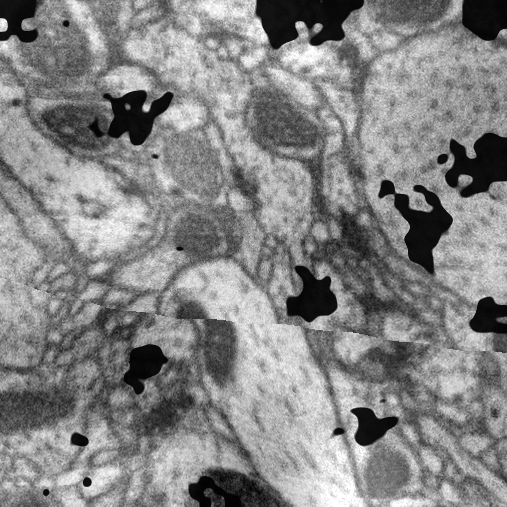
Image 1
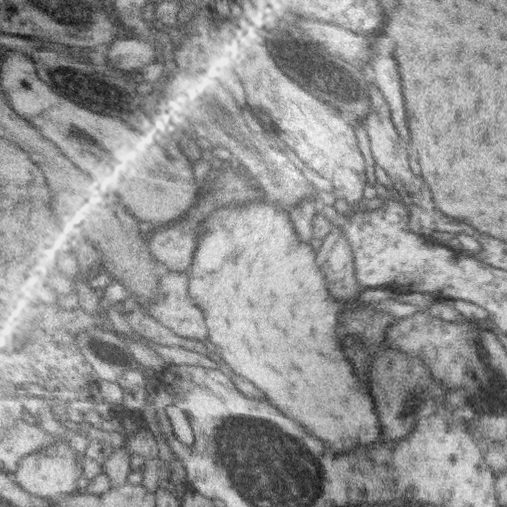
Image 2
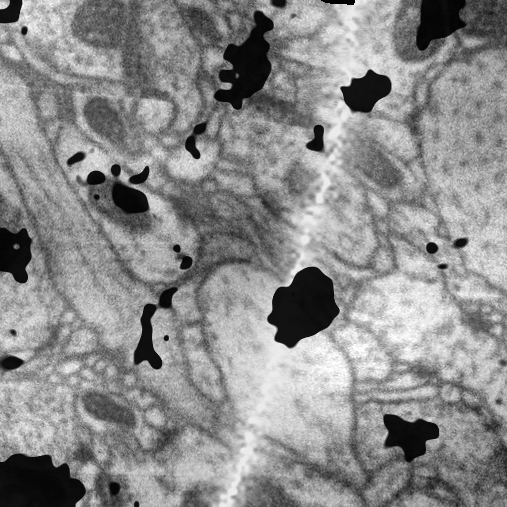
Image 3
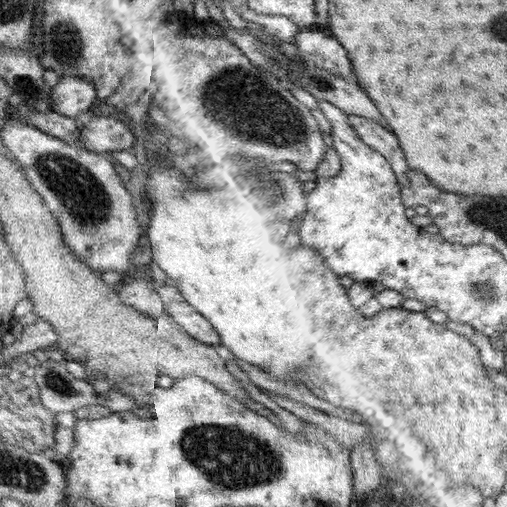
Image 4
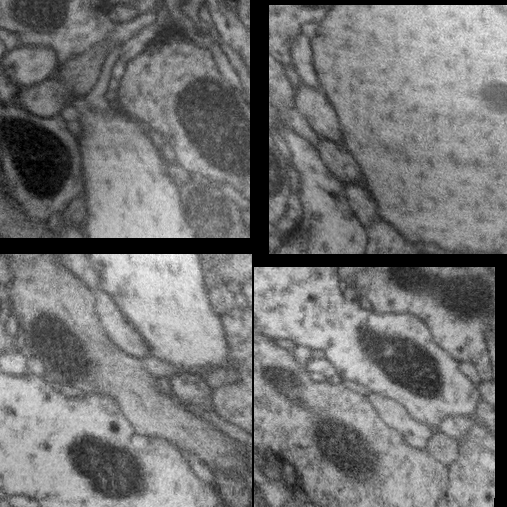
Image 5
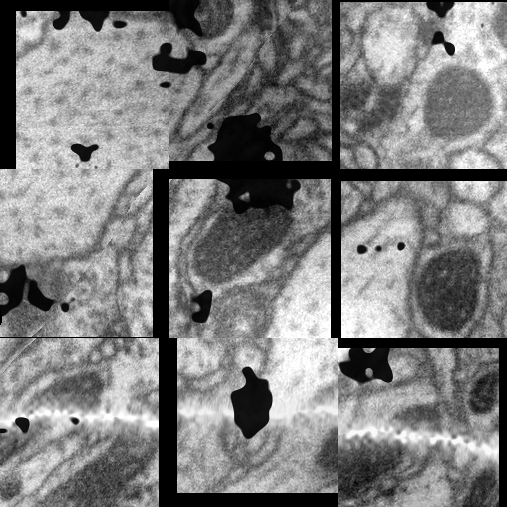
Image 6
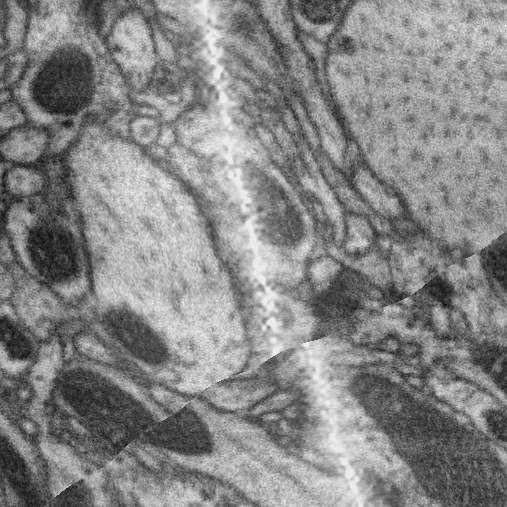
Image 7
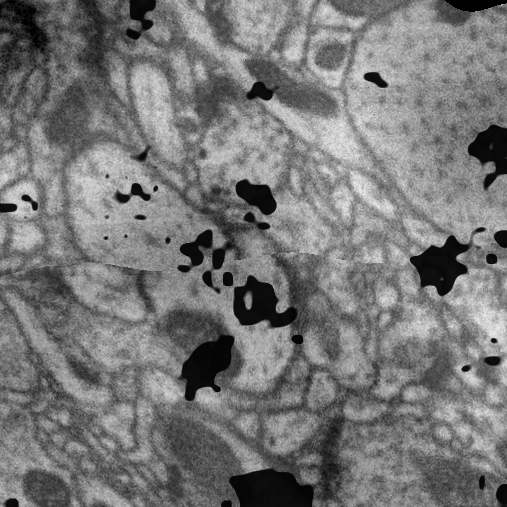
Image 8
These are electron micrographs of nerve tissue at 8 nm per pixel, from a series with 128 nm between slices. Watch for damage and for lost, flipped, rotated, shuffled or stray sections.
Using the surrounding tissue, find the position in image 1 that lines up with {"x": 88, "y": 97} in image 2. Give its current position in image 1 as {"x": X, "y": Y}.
{"x": 65, "y": 133}

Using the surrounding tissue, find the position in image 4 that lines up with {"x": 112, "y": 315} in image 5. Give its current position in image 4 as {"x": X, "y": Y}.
{"x": 187, "y": 309}

